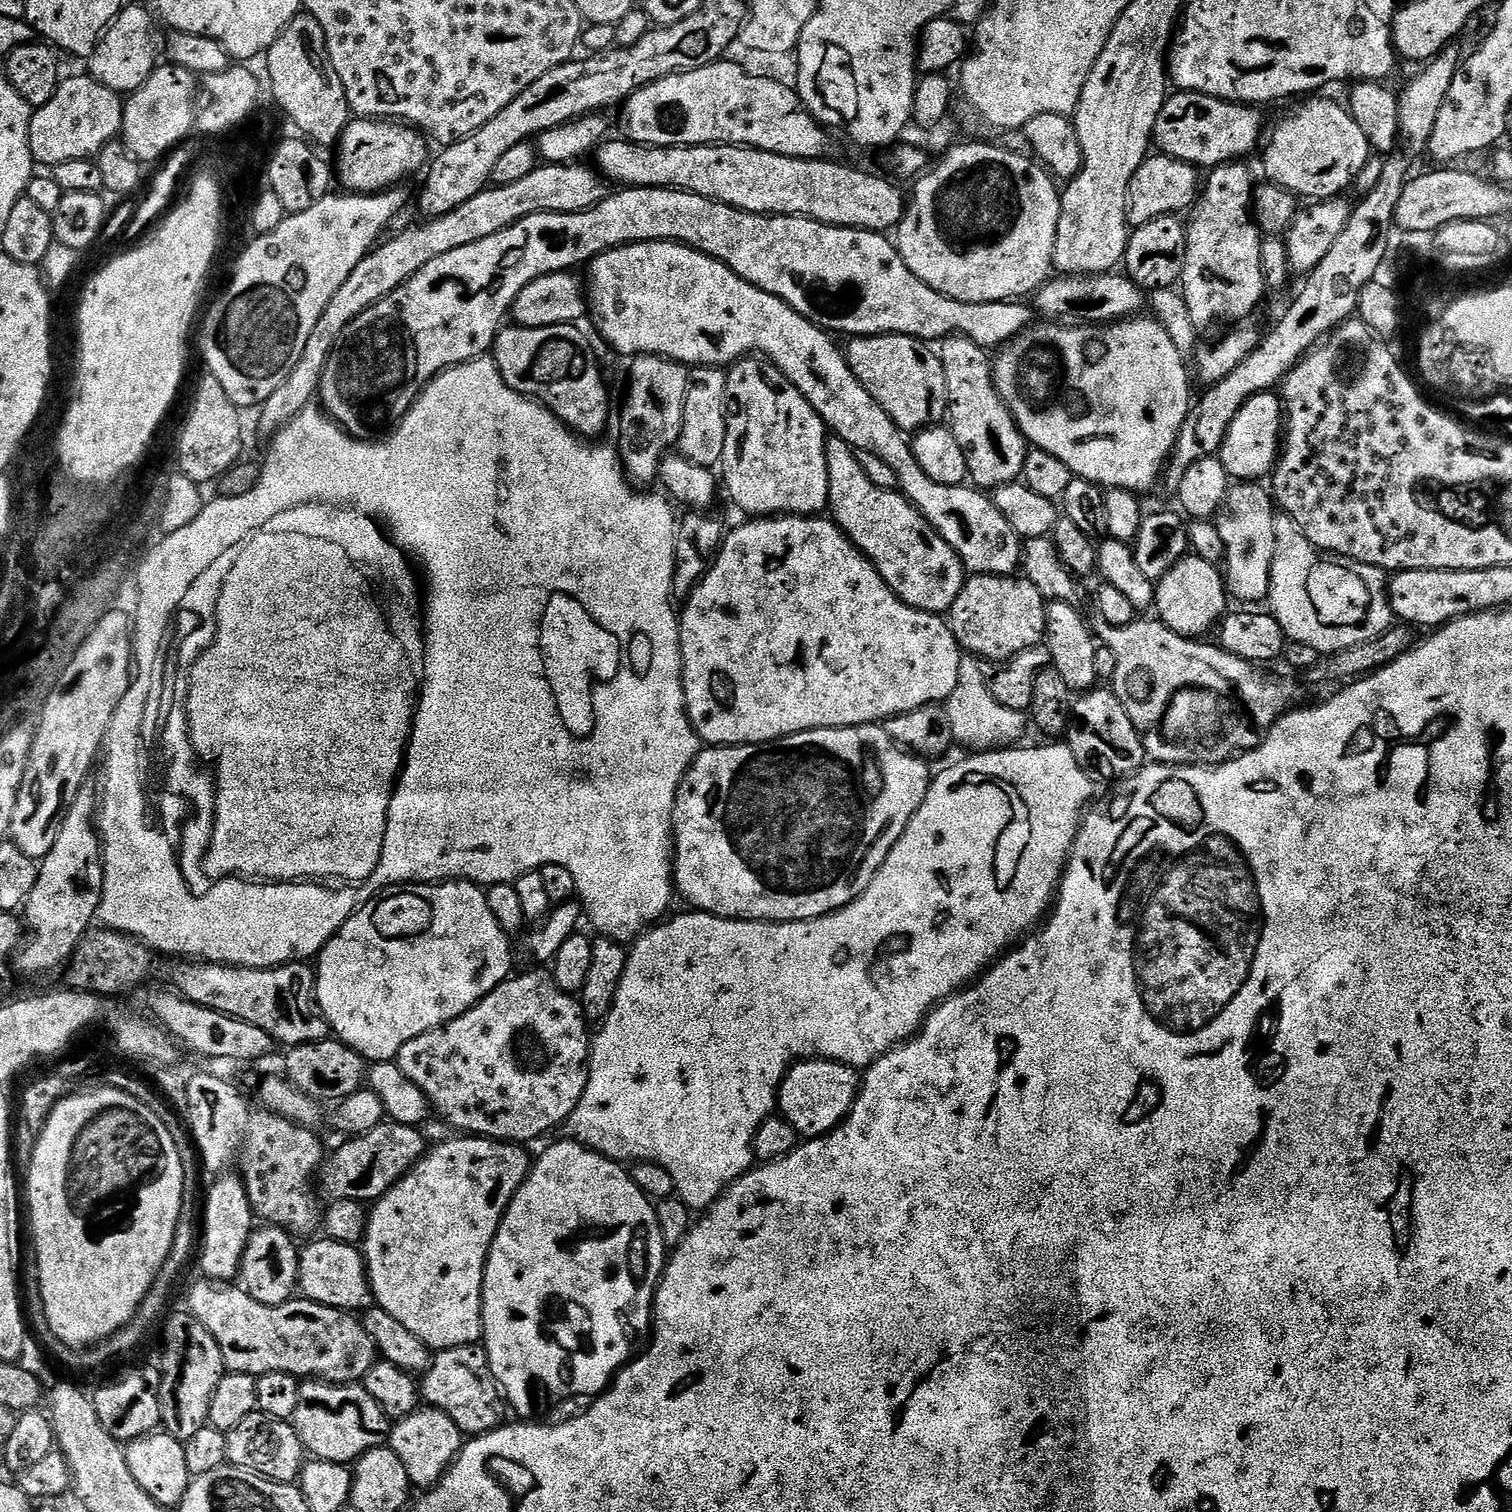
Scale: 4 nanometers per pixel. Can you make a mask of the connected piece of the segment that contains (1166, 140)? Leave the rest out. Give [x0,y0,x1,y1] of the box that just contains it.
[1154,91,1266,170]

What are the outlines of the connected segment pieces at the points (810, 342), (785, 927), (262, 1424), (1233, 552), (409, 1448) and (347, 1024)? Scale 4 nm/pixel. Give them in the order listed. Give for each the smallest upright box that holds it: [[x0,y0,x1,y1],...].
[[586,240,1022,576],[566,742,1094,1210],[226,1414,306,1484],[1218,482,1278,606],[390,1406,465,1490],[315,880,513,1062]]

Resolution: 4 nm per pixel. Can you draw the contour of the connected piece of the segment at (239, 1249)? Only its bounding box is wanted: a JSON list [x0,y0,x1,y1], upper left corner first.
[198,1174,254,1282]

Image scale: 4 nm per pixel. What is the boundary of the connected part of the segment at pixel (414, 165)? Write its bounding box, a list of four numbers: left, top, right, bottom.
[334,118,430,194]

